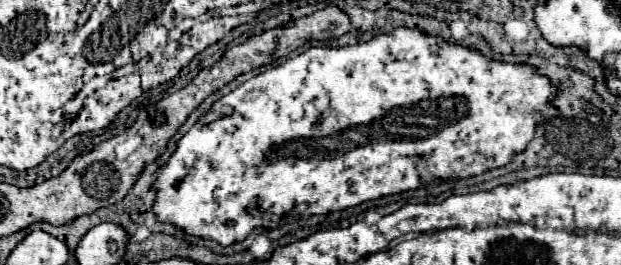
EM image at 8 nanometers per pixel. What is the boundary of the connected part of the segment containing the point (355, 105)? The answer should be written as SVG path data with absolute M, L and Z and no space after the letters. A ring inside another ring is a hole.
M406 27L394 29L392 35L378 35L368 43L350 45L342 49L310 47L308 51L284 61L282 65L248 79L232 93L218 99L210 109L214 119L210 123L196 123L180 139L180 145L176 147L174 155L156 173L154 213L164 223L174 223L176 227L184 229L190 235L214 239L226 247L234 241L244 241L248 233L256 227L272 227L272 223L266 225L266 217L264 217L266 213L282 219L294 207L304 205L306 215L320 215L320 213L354 207L382 195L394 195L408 189L418 189L432 183L432 179L462 179L462 177L480 175L488 169L506 165L514 153L526 149L526 143L534 137L534 127L536 127L536 119L530 117L534 107L540 103L550 103L554 95L558 95L558 89L552 87L548 77L538 75L536 69L530 65L510 65L502 61L490 61L482 57L478 51L466 49L462 45L450 45L440 37L422 35L420 31L410 31Z

